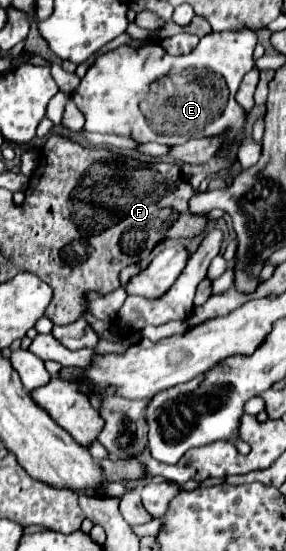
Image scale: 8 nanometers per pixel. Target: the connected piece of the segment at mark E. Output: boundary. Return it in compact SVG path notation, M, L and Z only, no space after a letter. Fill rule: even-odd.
M242 28L232 32L210 32L184 56L170 56L158 44L142 48L122 44L94 60L72 94L72 100L84 114L84 128L88 132L120 134L138 144L160 142L166 146L176 146L194 138L222 136L216 158L228 160L230 146L242 136L248 120L248 112L236 102L236 92L244 74L254 68L252 54L256 42L256 32ZM142 112L146 118L142 118Z

